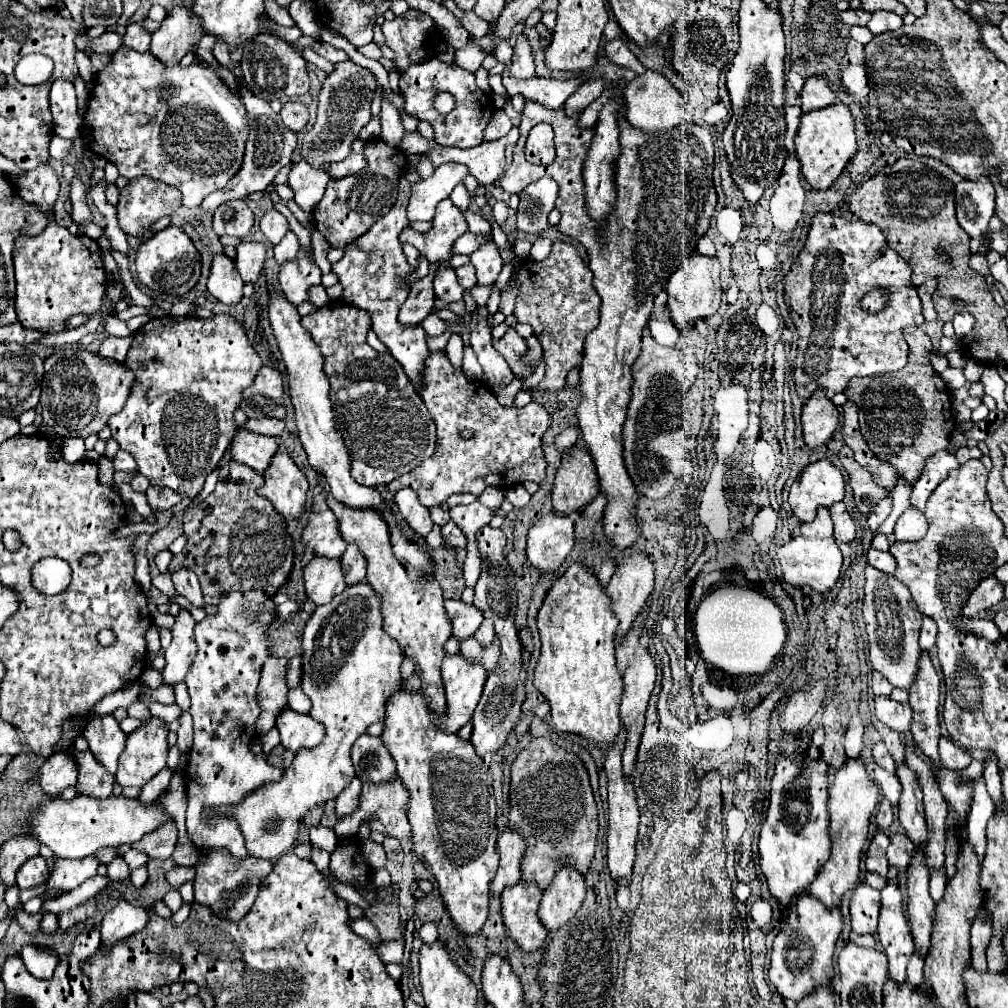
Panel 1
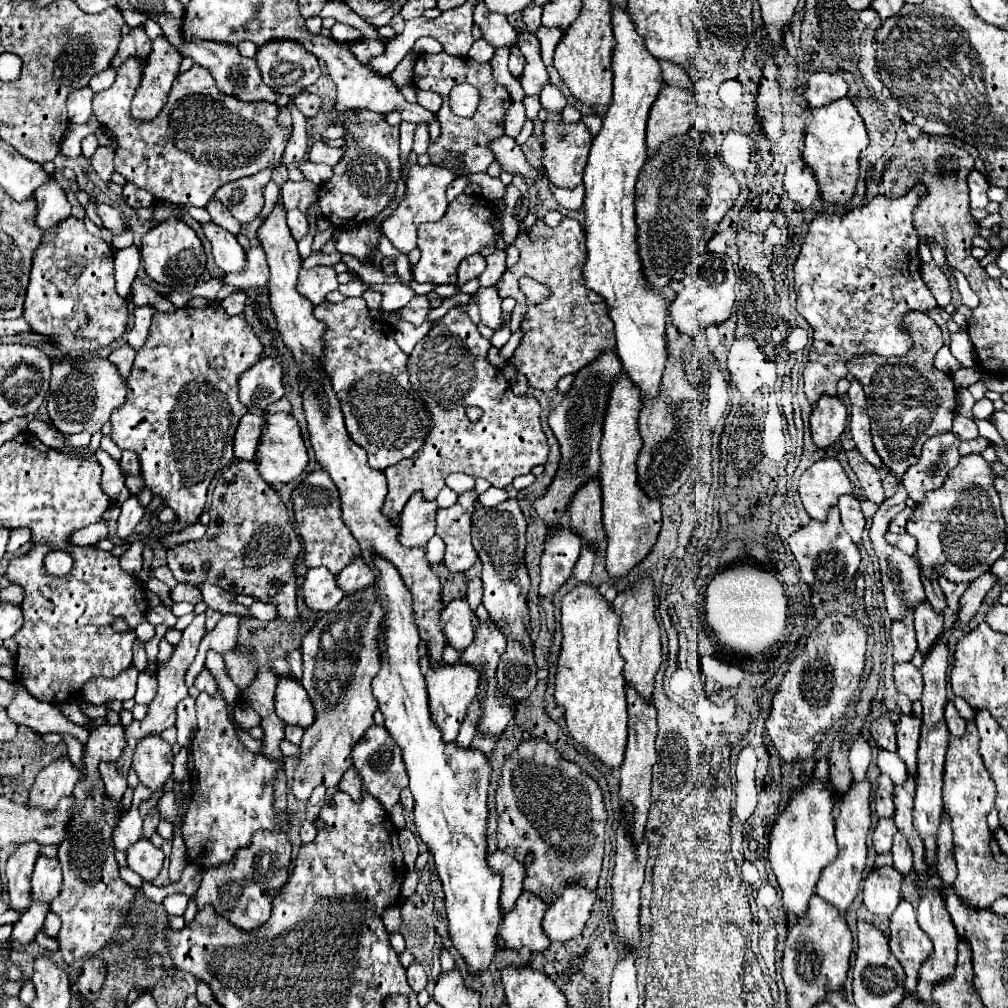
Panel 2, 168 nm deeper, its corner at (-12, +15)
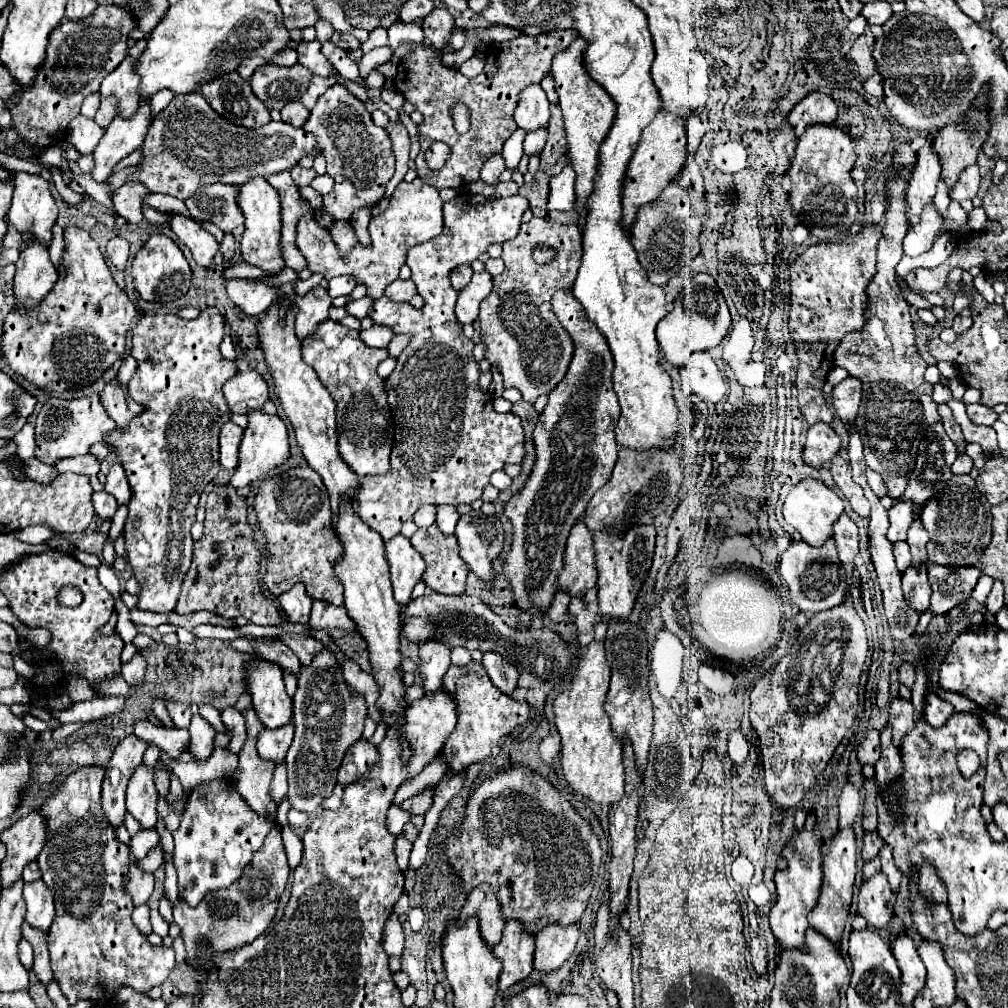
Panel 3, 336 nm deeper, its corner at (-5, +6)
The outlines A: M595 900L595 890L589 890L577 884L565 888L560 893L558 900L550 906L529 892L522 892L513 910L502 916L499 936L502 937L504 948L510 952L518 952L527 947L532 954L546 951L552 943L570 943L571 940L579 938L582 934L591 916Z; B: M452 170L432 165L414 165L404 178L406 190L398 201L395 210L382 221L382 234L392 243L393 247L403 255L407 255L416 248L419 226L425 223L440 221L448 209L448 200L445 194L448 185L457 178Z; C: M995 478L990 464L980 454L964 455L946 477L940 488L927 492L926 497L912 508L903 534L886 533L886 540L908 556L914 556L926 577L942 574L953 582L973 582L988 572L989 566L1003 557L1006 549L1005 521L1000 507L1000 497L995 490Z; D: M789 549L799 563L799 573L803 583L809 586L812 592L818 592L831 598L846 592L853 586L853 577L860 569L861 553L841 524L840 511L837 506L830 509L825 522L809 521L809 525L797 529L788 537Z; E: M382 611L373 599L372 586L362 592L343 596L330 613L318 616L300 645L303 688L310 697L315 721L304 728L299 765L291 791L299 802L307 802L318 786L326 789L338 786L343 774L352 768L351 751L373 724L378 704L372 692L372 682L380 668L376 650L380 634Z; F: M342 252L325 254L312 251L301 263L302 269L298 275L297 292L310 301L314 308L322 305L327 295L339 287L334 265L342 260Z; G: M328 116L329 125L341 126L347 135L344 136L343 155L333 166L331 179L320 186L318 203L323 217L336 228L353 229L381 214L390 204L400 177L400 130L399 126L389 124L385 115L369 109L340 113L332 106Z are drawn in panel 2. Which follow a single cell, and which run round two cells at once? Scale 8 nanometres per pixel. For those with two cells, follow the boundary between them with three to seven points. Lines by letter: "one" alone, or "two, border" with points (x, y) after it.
A: two, border (548, 906), (542, 916), (541, 926), (543, 933), (552, 942)
B: one
C: two, border (906, 533), (909, 533), (916, 540), (915, 556)
D: one
E: one
F: two, border (332, 266), (320, 264), (309, 269), (302, 268)
G: one

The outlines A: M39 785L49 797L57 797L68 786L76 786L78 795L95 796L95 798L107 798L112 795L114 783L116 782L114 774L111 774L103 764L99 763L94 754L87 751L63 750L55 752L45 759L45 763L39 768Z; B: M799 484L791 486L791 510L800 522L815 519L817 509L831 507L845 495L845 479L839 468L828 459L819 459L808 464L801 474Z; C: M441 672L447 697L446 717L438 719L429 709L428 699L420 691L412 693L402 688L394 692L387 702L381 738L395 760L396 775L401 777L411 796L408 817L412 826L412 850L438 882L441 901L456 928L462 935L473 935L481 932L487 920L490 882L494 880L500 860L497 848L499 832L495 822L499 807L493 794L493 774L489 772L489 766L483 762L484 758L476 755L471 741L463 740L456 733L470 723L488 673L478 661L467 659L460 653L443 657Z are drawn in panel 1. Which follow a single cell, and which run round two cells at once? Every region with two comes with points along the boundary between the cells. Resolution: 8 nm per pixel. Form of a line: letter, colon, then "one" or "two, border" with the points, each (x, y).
A: two, border (71, 750), (77, 764), (76, 785)
B: one
C: two, border (432, 713), (429, 716), (430, 718), (444, 731), (455, 733)

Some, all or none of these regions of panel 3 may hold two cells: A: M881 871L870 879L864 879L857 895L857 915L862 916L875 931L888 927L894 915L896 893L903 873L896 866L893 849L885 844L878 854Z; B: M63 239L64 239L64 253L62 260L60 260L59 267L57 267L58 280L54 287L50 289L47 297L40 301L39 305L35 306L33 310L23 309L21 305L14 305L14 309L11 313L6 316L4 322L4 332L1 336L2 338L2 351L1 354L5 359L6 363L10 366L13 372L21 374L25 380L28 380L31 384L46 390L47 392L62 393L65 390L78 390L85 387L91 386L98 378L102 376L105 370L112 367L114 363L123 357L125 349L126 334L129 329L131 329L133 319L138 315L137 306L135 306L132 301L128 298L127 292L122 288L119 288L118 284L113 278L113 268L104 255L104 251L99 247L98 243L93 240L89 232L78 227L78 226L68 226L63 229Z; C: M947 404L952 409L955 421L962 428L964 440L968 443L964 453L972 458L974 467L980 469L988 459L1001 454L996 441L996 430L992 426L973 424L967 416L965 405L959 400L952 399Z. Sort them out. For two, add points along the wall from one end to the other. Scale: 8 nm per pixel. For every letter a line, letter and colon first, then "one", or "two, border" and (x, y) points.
A: two, border (881, 870), (887, 878), (888, 885), (895, 894)
B: one
C: two, border (967, 442), (974, 441), (977, 443), (988, 458)

